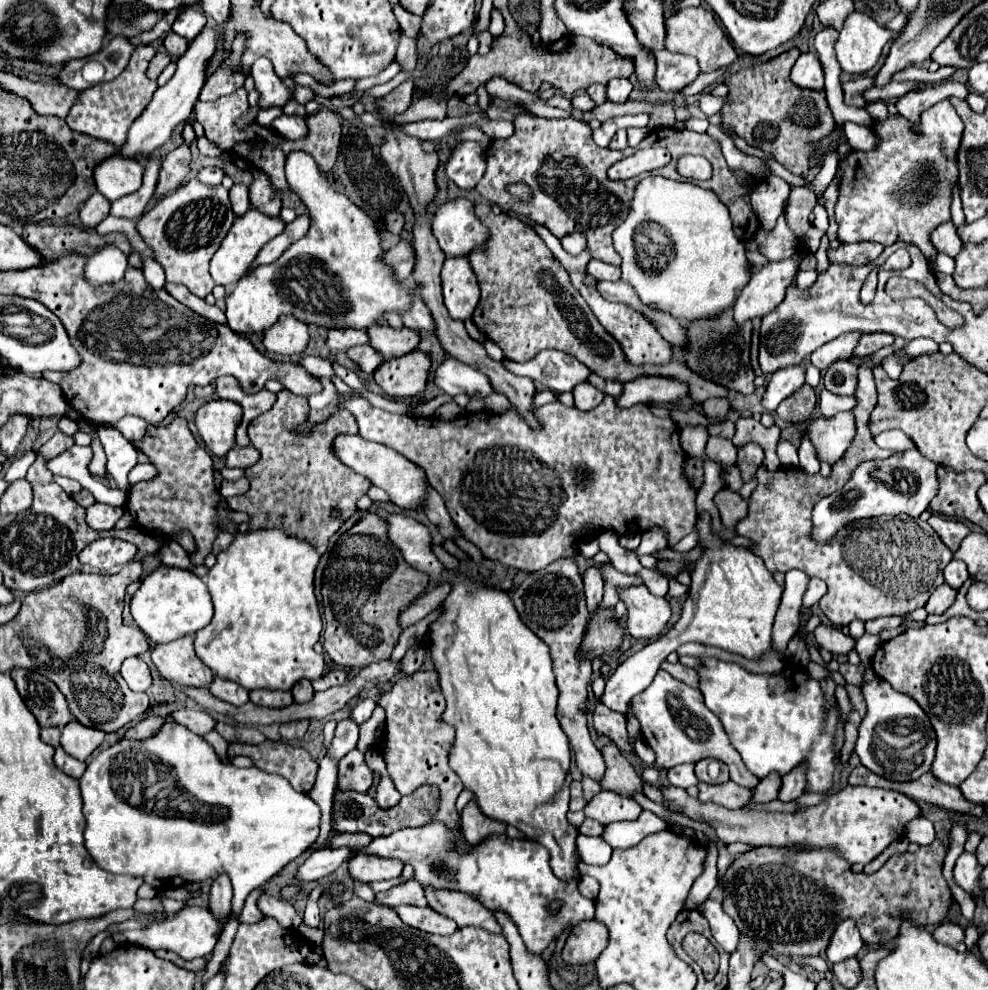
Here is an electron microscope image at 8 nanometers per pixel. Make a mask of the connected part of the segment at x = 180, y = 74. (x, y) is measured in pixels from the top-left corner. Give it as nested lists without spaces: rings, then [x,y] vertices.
[[[207,24],[193,42],[189,42],[187,52],[177,60],[177,72],[173,74],[173,78],[165,84],[159,86],[149,102],[149,106],[143,110],[143,114],[131,124],[129,132],[127,132],[127,140],[121,146],[119,156],[123,158],[133,158],[133,156],[141,156],[141,154],[151,154],[153,150],[157,150],[159,146],[163,146],[169,138],[171,132],[177,124],[181,124],[183,120],[187,120],[193,112],[193,106],[201,94],[201,88],[207,80],[207,64],[209,58],[213,58],[215,50],[217,50],[217,40],[219,40],[219,32]]]

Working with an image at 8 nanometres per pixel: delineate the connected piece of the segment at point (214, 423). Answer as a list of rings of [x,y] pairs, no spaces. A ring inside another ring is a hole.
[[[213,400],[197,410],[197,430],[213,456],[225,456],[235,446],[235,432],[241,424],[241,406],[231,400]]]

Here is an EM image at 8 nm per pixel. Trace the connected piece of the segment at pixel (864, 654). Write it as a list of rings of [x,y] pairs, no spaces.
[[[863,634],[863,636],[857,640],[857,654],[861,656],[861,662],[863,662],[863,664],[869,664],[869,662],[873,660],[877,648],[879,648],[879,638],[877,638],[877,636]]]

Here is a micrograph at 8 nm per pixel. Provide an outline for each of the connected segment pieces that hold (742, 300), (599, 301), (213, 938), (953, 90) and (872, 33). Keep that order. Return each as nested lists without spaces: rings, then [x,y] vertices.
[[[793,254],[789,260],[769,262],[761,270],[753,272],[749,284],[739,292],[739,298],[733,306],[733,318],[739,328],[747,320],[761,318],[779,306],[801,260],[801,254]]]
[[[573,272],[571,274],[571,282],[573,286],[579,290],[579,294],[587,300],[589,308],[593,310],[593,314],[597,316],[597,320],[603,324],[603,328],[607,328],[607,332],[621,344],[621,350],[627,358],[629,364],[633,366],[643,366],[643,364],[667,364],[671,362],[673,356],[673,346],[661,338],[661,334],[657,332],[657,328],[637,310],[629,308],[627,304],[607,302],[595,288],[595,278],[587,272]]]
[[[185,906],[183,910],[179,910],[175,920],[167,920],[163,924],[153,924],[147,928],[139,928],[139,930],[127,930],[125,938],[131,944],[137,944],[141,948],[149,948],[149,950],[169,950],[179,954],[183,960],[193,960],[193,958],[203,958],[209,956],[217,944],[217,936],[219,936],[221,928],[219,924],[213,920],[213,914],[209,914],[207,908],[201,906]]]
[[[945,80],[939,84],[927,84],[921,88],[915,88],[907,94],[903,94],[897,100],[897,110],[901,116],[905,116],[911,122],[917,122],[919,112],[923,112],[925,108],[931,108],[933,104],[937,104],[939,100],[945,100],[949,96],[969,96],[969,86],[961,84],[961,82],[953,82],[953,80]]]
[[[853,12],[835,44],[837,60],[847,74],[865,74],[881,58],[881,48],[891,40],[891,32],[881,28],[873,18]]]

